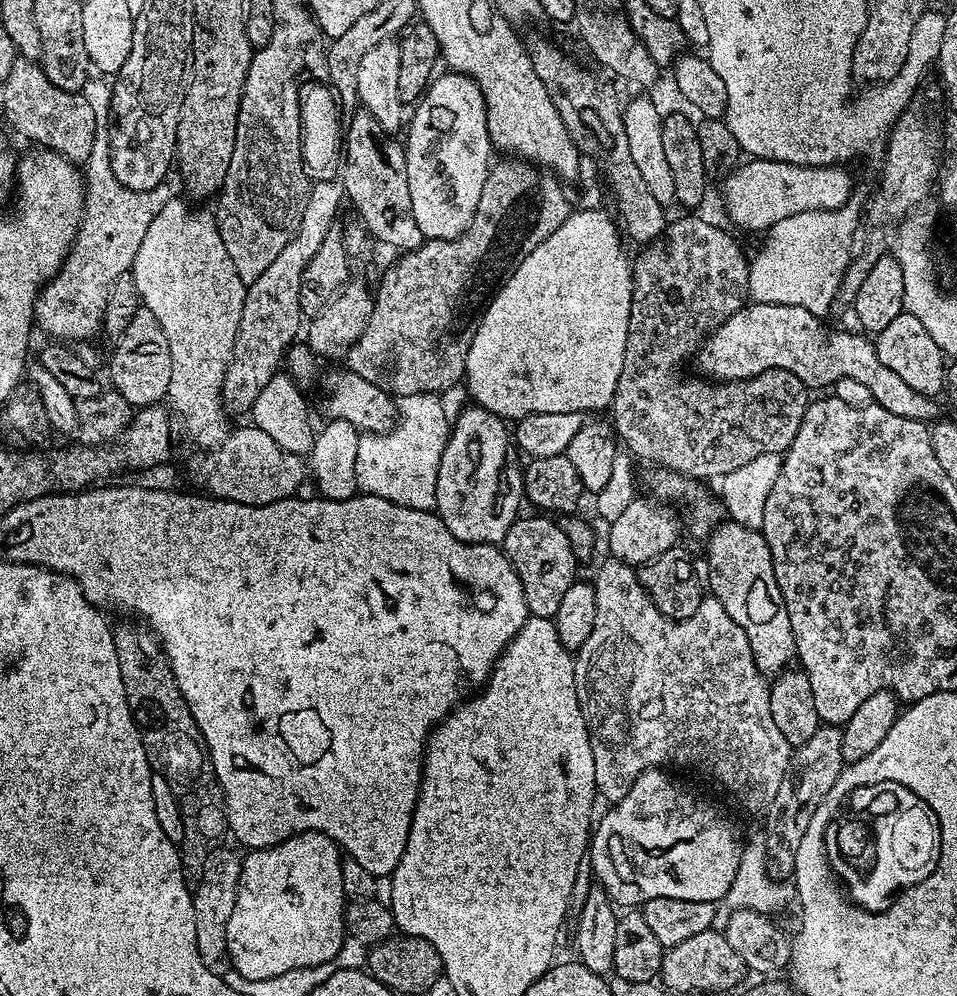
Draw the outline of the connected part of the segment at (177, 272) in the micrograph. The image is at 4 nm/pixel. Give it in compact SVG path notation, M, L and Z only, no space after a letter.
M173 198L166 202L166 206L162 206L154 222L150 222L142 238L142 246L138 246L138 254L130 271L143 307L148 308L154 318L158 318L158 323L166 334L166 342L170 342L172 373L167 403L176 416L180 415L180 420L184 423L189 438L197 444L197 449L207 450L220 445L230 434L227 420L229 417L226 415L224 401L221 400L221 392L228 364L232 360L246 285L242 278L238 278L238 270L234 270L230 254L226 254L226 246L222 242L215 215L211 211L195 212L191 208L193 205L187 199L184 200Z

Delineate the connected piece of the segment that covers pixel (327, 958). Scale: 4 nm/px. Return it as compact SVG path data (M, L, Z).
M303 832L302 834L298 834L297 836L291 836L290 838L286 838L281 844L275 844L274 846L270 846L269 848L258 848L247 853L248 857L245 855L243 857L242 863L240 865L240 889L238 890L238 894L236 895L236 901L234 902L234 911L230 913L230 922L226 922L226 946L228 947L226 956L230 961L232 959L231 967L238 974L242 974L242 978L246 978L247 980L261 980L262 978L274 978L278 974L284 974L289 972L290 970L294 970L295 968L317 968L320 964L328 964L332 962L332 959L335 958L336 955L340 952L340 947L343 946L344 940L346 941L346 929L345 929L345 907L346 907L346 897L343 890L343 882L342 882L342 852L341 849L330 839L324 837L321 832Z

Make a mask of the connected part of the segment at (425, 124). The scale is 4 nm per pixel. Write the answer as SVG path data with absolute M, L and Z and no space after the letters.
M449 71L447 75L437 75L428 85L428 91L415 105L416 113L413 116L411 113L406 128L406 174L410 182L410 206L414 210L414 222L418 222L418 230L422 230L424 237L430 240L452 240L466 230L482 198L482 182L486 182L490 167L488 155L494 152L488 141L486 108L479 86L469 76L462 76L458 72Z

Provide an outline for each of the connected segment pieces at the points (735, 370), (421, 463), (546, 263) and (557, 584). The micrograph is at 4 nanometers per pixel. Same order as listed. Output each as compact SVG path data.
M748 302L706 337L694 361L705 372L701 372L705 377L716 382L749 380L766 370L786 370L798 377L805 388L815 390L827 384L835 386L845 376L862 382L862 386L870 390L873 401L890 410L890 414L925 422L937 415L932 405L935 403L929 397L912 392L894 370L882 366L876 345L867 335L827 332L820 324L821 317L802 306Z
M433 393L399 397L398 415L389 432L361 435L354 465L357 489L365 496L386 498L398 506L431 512L434 508Z
M573 211L546 242L512 271L488 301L464 367L468 392L479 407L515 422L530 414L591 414L611 405L618 374L622 374L632 305L630 256L620 245L622 236L617 225L613 221L612 224L600 212Z
M527 514L521 515L518 519L513 522L510 526L510 530L506 530L506 534L504 535L504 539L502 541L502 551L504 557L508 559L510 562L510 566L513 570L516 571L518 576L518 582L522 582L522 594L526 600L526 606L528 607L529 613L532 616L543 616L545 618L552 618L555 617L556 611L558 610L559 603L562 602L562 598L566 595L566 590L570 590L570 586L572 584L577 583L578 576L576 576L576 567L578 567L578 561L576 555L572 553L572 547L570 546L570 542L568 541L568 535L564 533L563 527L558 523L555 524L555 519L549 518L547 515L544 514L532 514L536 516L527 516Z

